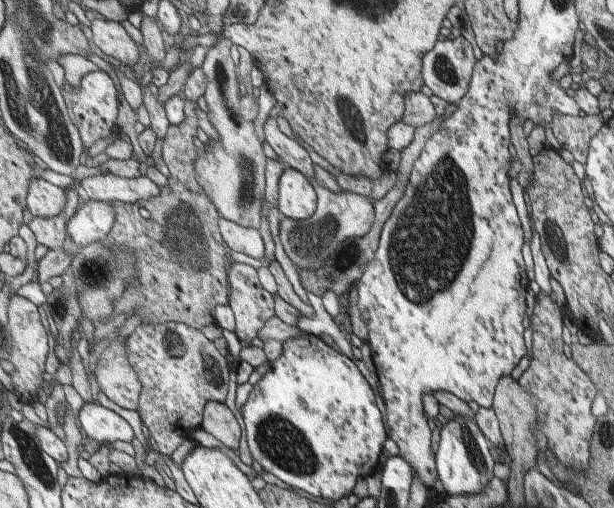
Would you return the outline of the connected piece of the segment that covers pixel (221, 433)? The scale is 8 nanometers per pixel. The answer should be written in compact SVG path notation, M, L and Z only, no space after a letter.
M211 401L206 404L204 410L204 422L201 427L227 447L236 450L239 448L243 430L231 408L219 401Z

